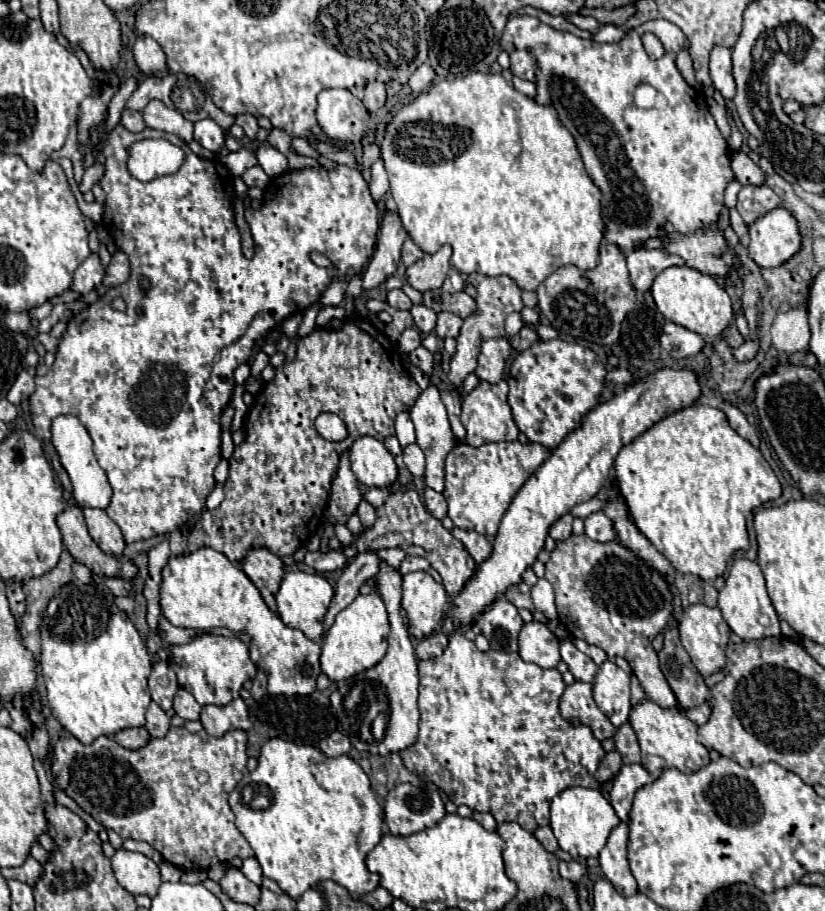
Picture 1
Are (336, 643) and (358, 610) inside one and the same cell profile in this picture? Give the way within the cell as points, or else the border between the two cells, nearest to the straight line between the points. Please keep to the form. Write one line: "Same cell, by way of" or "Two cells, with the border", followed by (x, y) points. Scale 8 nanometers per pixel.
Same cell, by way of (337, 632), (365, 624)

